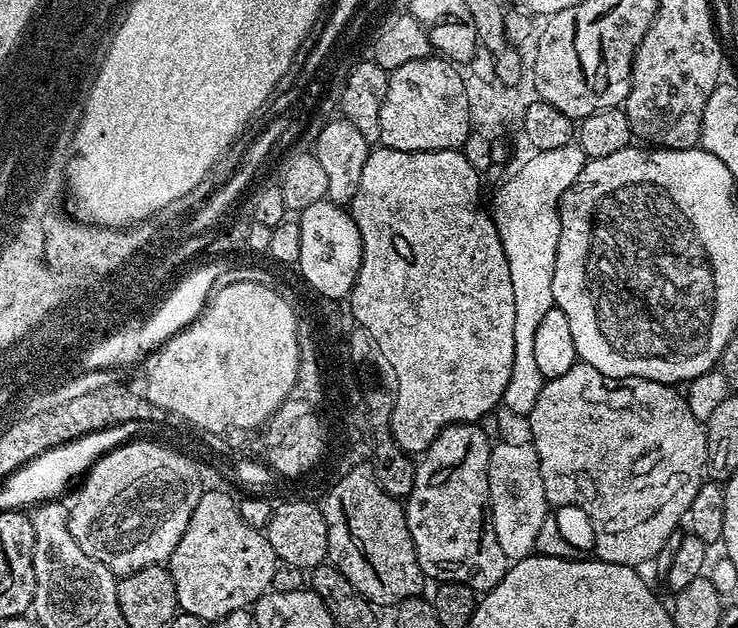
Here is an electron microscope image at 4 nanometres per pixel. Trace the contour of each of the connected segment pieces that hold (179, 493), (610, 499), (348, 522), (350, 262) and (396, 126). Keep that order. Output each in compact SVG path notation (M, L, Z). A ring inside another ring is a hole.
M140 438L135 443L122 444L96 460L83 477L81 488L68 508L70 534L74 534L74 542L82 546L82 554L90 554L90 558L102 562L120 578L146 566L163 565L174 546L178 546L180 531L193 504L196 504L200 476L199 470L188 460L164 452L155 439ZM136 452L144 456L144 460L136 460Z
M577 363L566 374L562 374L553 380L545 380L542 386L542 394L538 394L538 402L534 404L534 410L526 417L526 424L532 431L530 443L538 454L542 482L546 490L546 498L549 505L556 508L570 506L581 507L589 515L593 523L596 535L596 546L594 549L595 559L604 560L610 566L637 566L655 561L658 550L666 543L666 538L674 534L676 528L681 527L682 521L687 517L690 510L690 502L694 502L694 494L698 494L700 485L706 480L706 465L708 462L708 434L705 425L694 414L690 414L690 406L683 395L680 396L675 387L653 380L609 380L594 366Z
M357 469L341 489L329 496L327 514L328 560L371 604L395 606L423 593L426 577L418 566L404 504L369 479L365 469Z
M325 198L306 206L298 219L302 230L302 254L298 271L316 291L314 293L317 297L333 302L343 301L358 278L362 262L362 238L351 211Z
M436 54L398 66L388 77L380 115L379 143L403 152L463 149L468 133L474 128L463 80L457 65Z

